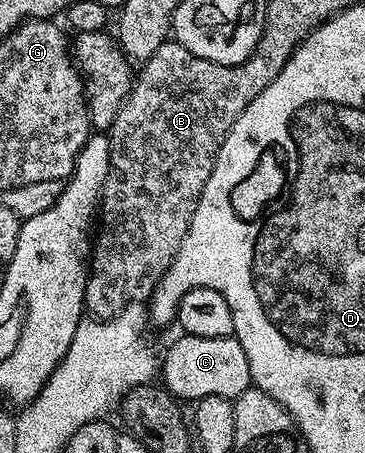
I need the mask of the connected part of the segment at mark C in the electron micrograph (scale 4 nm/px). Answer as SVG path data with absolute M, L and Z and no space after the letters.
M182 334L170 346L166 358L160 362L160 378L165 389L179 400L197 400L208 396L239 398L245 390L251 389L248 356L240 348L237 338L209 338Z

